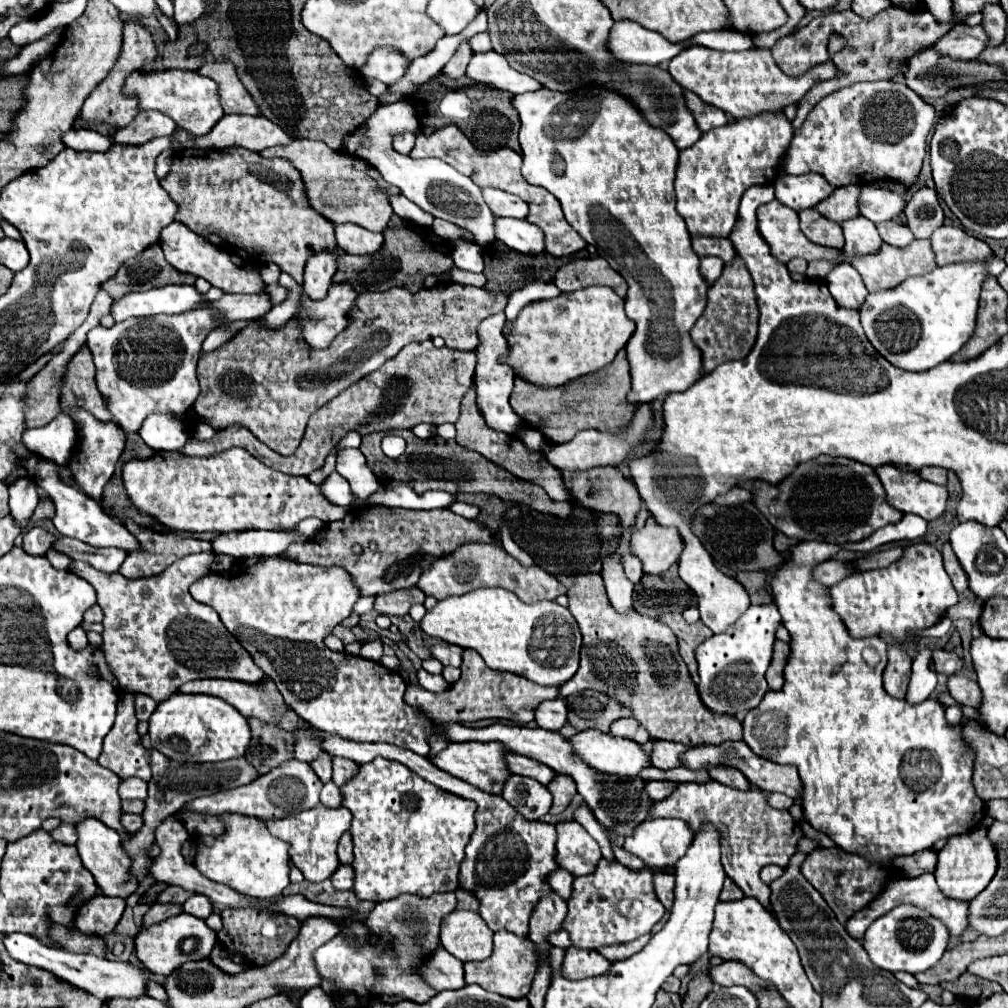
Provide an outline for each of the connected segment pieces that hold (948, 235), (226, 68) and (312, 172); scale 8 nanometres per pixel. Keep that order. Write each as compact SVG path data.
M957 226L937 228L931 236L931 248L937 258L937 266L947 266L947 262L989 260L993 256L993 250L983 240L969 236Z
M213 62L213 64L205 64L197 72L201 72L203 76L217 82L217 86L219 86L219 102L221 102L225 114L251 114L251 116L259 114L253 98L243 88L233 64L229 64L229 62Z
M297 140L289 146L273 146L269 150L261 152L265 158L287 158L293 162L293 166L301 172L301 178L307 188L307 196L311 206L329 218L333 224L353 222L359 224L371 232L383 232L389 224L389 218L393 216L393 208L389 206L391 194L401 194L395 186L389 186L381 174L369 166L369 162L361 158L349 158L345 152L331 150L325 142L315 140Z

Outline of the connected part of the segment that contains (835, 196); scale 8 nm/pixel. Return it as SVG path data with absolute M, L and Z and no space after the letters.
M841 186L835 188L835 192L829 198L825 198L821 204L815 204L813 208L821 216L833 222L845 222L849 218L859 216L857 196L859 196L859 186Z

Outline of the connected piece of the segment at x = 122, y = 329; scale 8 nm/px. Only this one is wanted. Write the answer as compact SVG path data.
M267 292L261 294L225 294L221 300L215 300L211 308L199 308L189 310L177 316L149 316L149 318L129 318L125 322L113 324L111 328L95 326L89 334L89 350L93 354L93 362L97 366L97 388L105 396L105 406L113 414L115 422L127 430L137 432L143 424L143 420L153 412L171 412L171 414L185 414L185 410L195 402L199 394L199 382L197 382L197 358L201 356L201 342L205 336L213 330L211 316L213 312L225 314L227 322L235 320L251 320L259 318L265 312L269 312L273 306L271 296Z

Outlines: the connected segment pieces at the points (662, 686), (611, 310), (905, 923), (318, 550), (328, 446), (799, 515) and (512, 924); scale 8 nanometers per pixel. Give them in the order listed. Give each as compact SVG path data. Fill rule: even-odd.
M559 574L555 578L567 588L567 608L583 634L581 664L577 674L561 686L563 698L581 690L603 692L623 706L629 706L633 718L637 718L651 738L657 740L681 742L685 746L741 740L743 728L733 714L713 714L701 702L697 686L679 654L677 636L669 626L657 618L645 618L635 610L617 614L605 594L601 574Z
M589 286L571 294L561 294L553 300L539 300L525 306L519 312L513 332L507 338L511 344L511 354L509 358L505 358L505 362L511 364L515 368L515 374L525 378L527 382L539 386L561 386L573 378L579 378L609 364L615 354L629 342L633 332L635 322L627 318L623 298L619 298L613 290L605 286Z
M897 906L891 912L877 918L863 936L863 948L877 968L887 972L919 974L939 962L949 944L947 928L917 906Z
M367 506L351 510L343 520L325 524L315 538L305 544L293 544L285 552L287 558L299 562L313 562L321 566L343 566L361 588L363 596L379 596L401 588L413 588L421 572L431 568L441 556L453 554L459 546L469 542L495 544L497 536L475 520L453 514L451 510L405 510L387 506ZM361 544L363 554L353 554L353 546ZM369 544L375 544L375 550Z
M431 340L411 342L409 346L405 346L405 350L401 350L401 354L397 354L397 358L387 360L373 374L361 378L361 382L355 382L353 386L345 388L345 392L335 396L331 402L321 406L309 418L305 436L299 448L291 456L281 456L273 452L243 426L229 426L227 430L215 434L209 442L201 442L193 436L195 424L203 422L203 418L199 418L197 414L185 416L191 436L181 452L189 456L215 456L233 446L239 446L273 470L279 470L283 474L293 474L293 476L309 476L313 470L323 466L327 454L349 430L357 430L361 436L365 436L379 430L381 432L397 430L397 428L409 430L421 422L435 424L435 426L445 424L445 422L457 422L461 398L467 394L469 386L473 384L475 366L477 366L475 350L463 352L463 350L453 350L447 346L437 348Z
M817 456L809 462L801 462L793 474L781 480L781 484L757 480L753 486L753 504L785 536L799 542L817 540L833 542L837 546L861 542L875 530L903 518L903 512L895 510L885 500L885 488L871 466L831 456Z
M321 732L325 744L323 748L329 750L329 754L333 756L343 756L343 758L351 758L359 764L367 764L373 762L375 758L383 756L387 760L397 760L401 764L405 764L409 770L413 770L415 774L419 774L421 778L425 778L427 782L453 792L461 798L467 800L475 800L477 802L477 828L465 848L465 858L461 862L461 872L459 872L459 886L465 888L467 892L471 892L477 900L479 900L479 914L485 920L485 924L493 930L509 930L517 936L527 936L529 934L529 918L531 912L535 910L539 898L551 894L551 886L547 884L547 876L555 870L559 870L557 866L557 830L553 824L547 822L529 822L525 818L521 818L521 814L517 814L517 810L513 810L513 806L509 806L501 796L495 794L487 794L483 790L477 790L475 786L445 774L443 770L439 770L437 766L433 766L429 762L429 758L413 754L405 748L393 746L393 744L361 744L361 742L349 742L341 736L331 736Z

